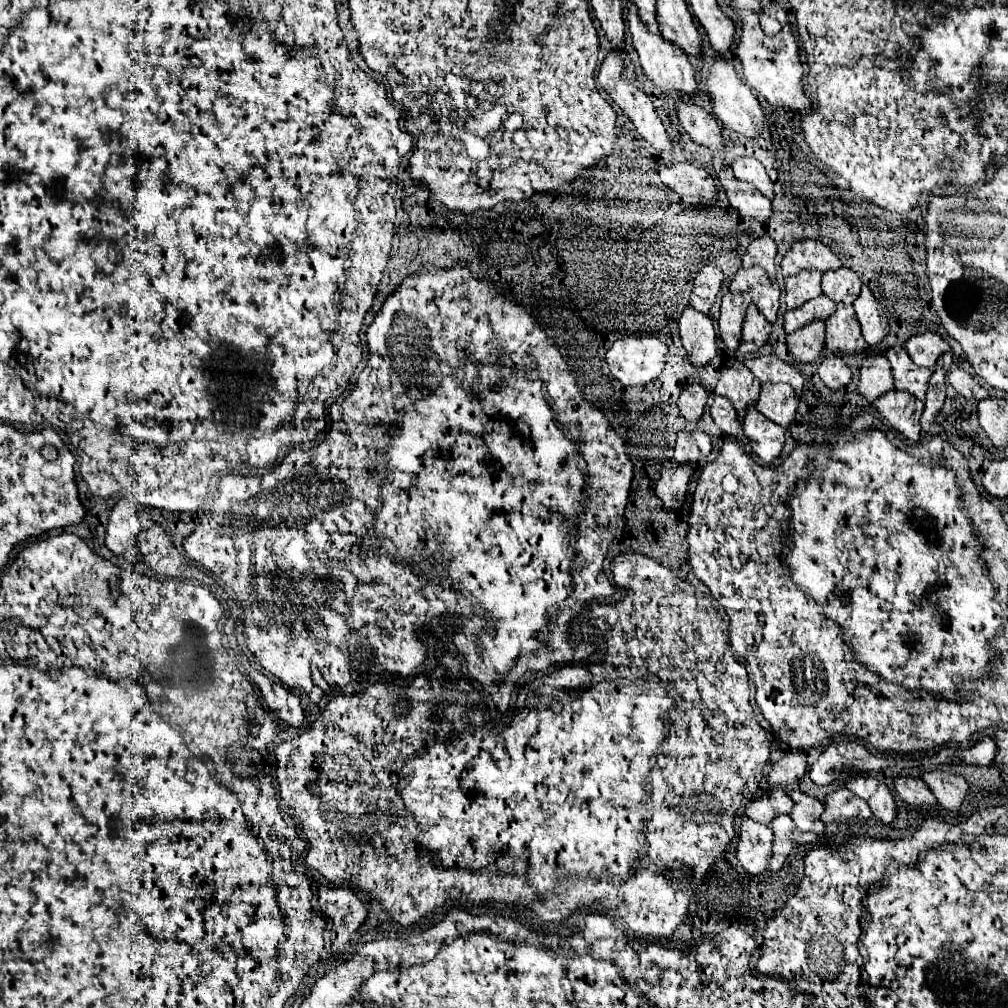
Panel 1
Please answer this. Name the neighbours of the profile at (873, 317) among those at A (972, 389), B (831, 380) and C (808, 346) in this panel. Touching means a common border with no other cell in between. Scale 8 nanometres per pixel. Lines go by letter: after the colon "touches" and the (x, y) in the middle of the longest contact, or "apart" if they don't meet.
A: apart
B: apart
C: apart

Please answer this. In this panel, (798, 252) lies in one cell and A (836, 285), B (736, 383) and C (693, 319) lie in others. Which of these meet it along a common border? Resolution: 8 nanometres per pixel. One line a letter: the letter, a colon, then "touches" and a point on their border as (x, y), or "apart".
A: touches (832, 269)
B: apart
C: apart

